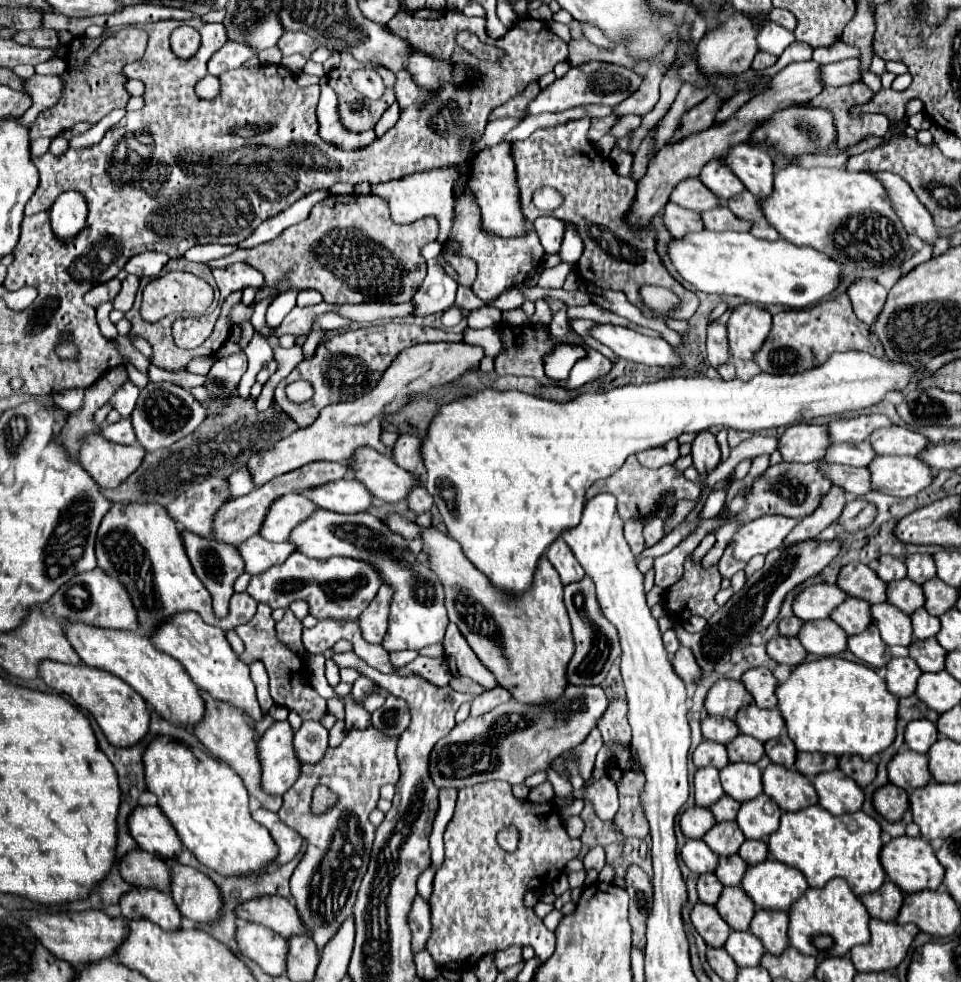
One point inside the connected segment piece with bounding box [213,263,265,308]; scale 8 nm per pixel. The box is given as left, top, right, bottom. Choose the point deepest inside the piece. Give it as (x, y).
(239, 276)

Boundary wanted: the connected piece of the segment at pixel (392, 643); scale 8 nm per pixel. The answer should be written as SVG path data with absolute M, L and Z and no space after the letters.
M319 509L293 529L291 543L299 545L299 551L313 559L329 559L329 557L353 557L361 561L369 561L381 573L381 585L389 585L393 589L391 609L389 609L389 629L385 641L381 645L385 651L401 651L401 649L423 649L425 645L441 643L447 629L447 609L445 609L445 591L437 575L429 569L429 565L419 563L417 555L407 549L405 537L393 533L379 517L371 513L357 515L341 515L333 511Z

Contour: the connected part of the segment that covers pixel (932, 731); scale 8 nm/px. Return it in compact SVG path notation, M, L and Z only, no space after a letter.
M915 719L905 727L905 743L911 751L927 753L937 741L937 727L927 719Z

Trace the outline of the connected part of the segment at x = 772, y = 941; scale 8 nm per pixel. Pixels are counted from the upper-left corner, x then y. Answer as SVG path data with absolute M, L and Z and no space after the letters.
M757 909L749 931L753 931L759 941L763 943L763 947L777 955L783 953L783 949L787 947L787 927L789 927L789 917L785 911L767 911L767 909Z

